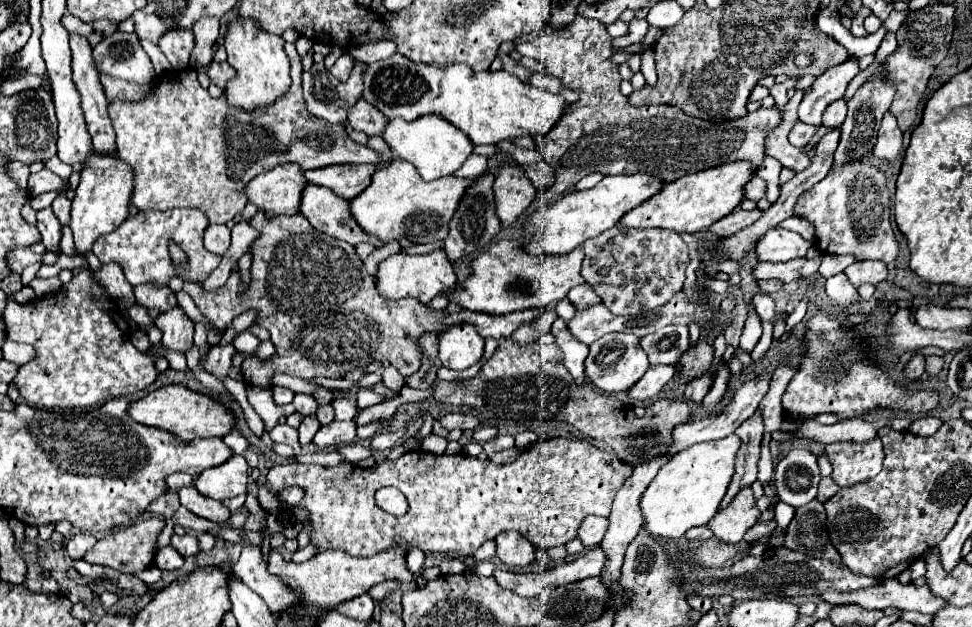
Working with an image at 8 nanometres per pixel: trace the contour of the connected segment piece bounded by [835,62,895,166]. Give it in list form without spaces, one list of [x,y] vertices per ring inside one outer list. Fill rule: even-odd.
[[[881,62],[877,72],[873,76],[869,76],[867,82],[847,102],[849,112],[847,112],[847,118],[841,126],[841,140],[839,140],[839,148],[835,150],[835,166],[851,162],[851,160],[861,160],[873,150],[879,122],[881,122],[883,114],[889,110],[893,94],[895,94],[895,84],[891,80],[887,80],[887,66],[885,66],[885,62]]]

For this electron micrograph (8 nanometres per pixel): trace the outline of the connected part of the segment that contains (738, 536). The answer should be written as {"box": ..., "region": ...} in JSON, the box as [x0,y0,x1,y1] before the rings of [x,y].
{"box":[709,488,761,542],"region":[[[743,488],[729,508],[719,510],[715,518],[709,522],[709,528],[715,532],[715,536],[723,542],[741,542],[743,534],[759,522],[761,510],[757,508],[757,500],[751,492],[751,488]]]}

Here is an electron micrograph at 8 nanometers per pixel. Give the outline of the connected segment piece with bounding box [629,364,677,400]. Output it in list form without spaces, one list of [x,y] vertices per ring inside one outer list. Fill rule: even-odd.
[[[677,364],[649,366],[645,376],[629,390],[629,398],[631,400],[647,400],[647,398],[659,394],[675,374],[677,374]]]

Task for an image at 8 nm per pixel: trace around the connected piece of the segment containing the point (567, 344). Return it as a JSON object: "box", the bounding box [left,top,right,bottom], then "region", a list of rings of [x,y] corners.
{"box":[553,318,589,382],"region":[[[557,318],[555,324],[553,324],[553,336],[557,338],[555,342],[559,344],[559,348],[563,350],[565,358],[563,358],[563,364],[565,368],[571,372],[571,376],[575,378],[575,382],[585,382],[585,358],[589,354],[589,346],[587,344],[581,344],[569,330],[567,330],[567,324],[563,318]]]}

